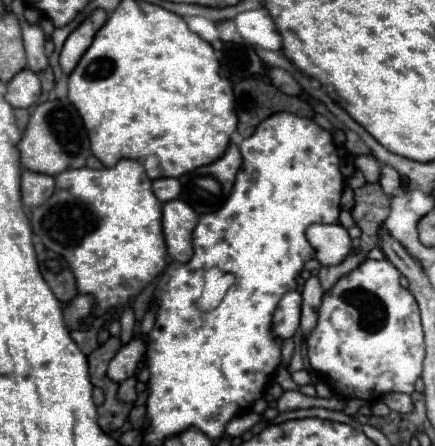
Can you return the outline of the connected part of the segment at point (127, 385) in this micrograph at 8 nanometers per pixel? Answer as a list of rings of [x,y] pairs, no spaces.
[[[131,376],[119,384],[119,400],[123,400],[123,402],[135,402],[137,400],[135,382],[137,382],[137,378]]]

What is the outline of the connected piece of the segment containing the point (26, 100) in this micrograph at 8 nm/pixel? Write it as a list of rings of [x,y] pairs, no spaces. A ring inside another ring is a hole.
[[[29,68],[17,72],[9,82],[7,82],[7,94],[5,100],[13,108],[31,108],[39,102],[41,96],[41,82],[35,72]]]

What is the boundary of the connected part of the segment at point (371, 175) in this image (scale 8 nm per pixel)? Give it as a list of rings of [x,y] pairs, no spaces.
[[[359,154],[355,156],[355,168],[363,172],[367,182],[377,182],[379,180],[379,162],[371,154]]]

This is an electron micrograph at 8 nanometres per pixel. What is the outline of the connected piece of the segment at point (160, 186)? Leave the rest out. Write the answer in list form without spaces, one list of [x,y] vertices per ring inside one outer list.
[[[157,178],[153,180],[153,192],[159,198],[159,202],[169,202],[179,196],[181,184],[177,178]]]

